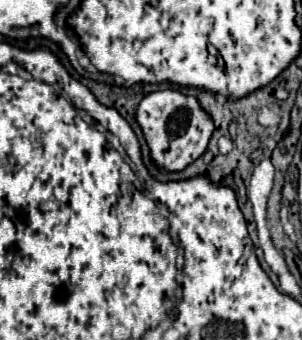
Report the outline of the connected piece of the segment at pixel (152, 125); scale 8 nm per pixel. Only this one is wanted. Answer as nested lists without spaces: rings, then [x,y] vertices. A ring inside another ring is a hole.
[[[172,88],[146,94],[138,106],[136,120],[150,146],[152,160],[165,170],[182,170],[192,164],[198,156],[204,154],[214,132],[214,122],[202,110],[200,102],[194,96]]]

